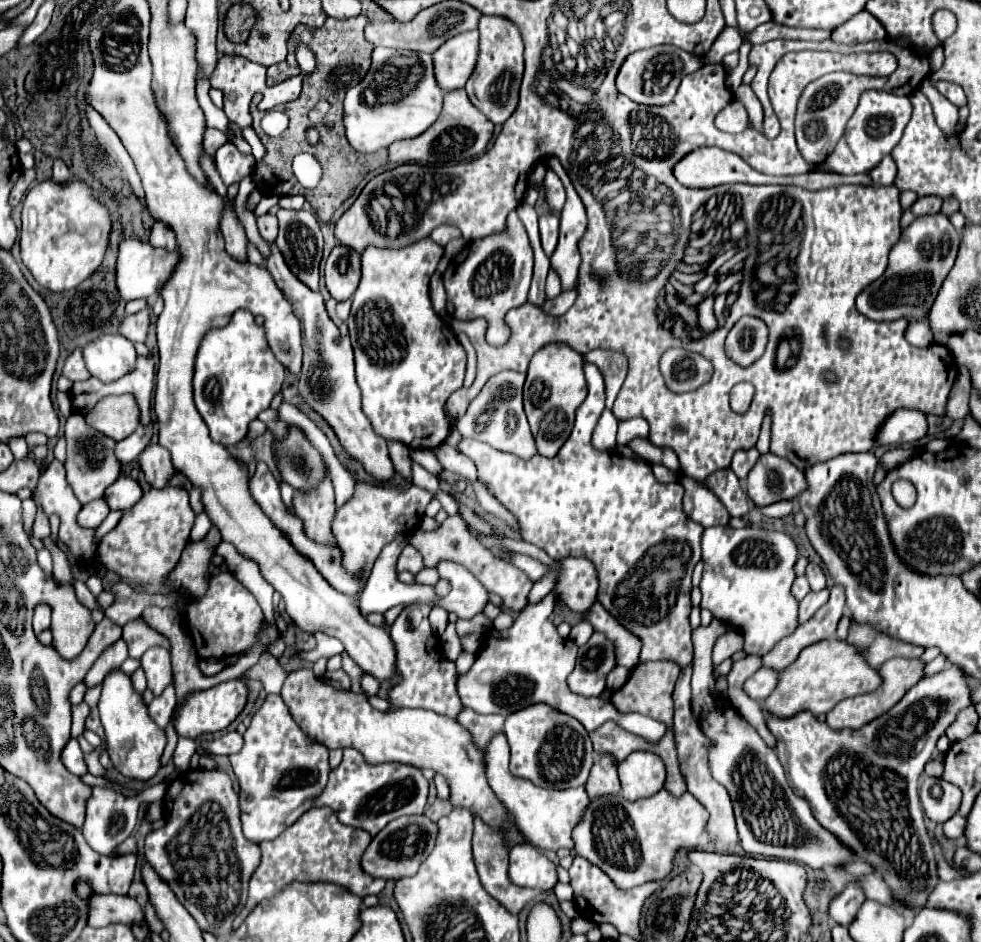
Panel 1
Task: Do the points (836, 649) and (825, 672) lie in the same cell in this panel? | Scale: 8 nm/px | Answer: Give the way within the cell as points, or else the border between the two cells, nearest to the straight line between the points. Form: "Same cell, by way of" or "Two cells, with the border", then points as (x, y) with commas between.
Same cell, by way of (831, 661)

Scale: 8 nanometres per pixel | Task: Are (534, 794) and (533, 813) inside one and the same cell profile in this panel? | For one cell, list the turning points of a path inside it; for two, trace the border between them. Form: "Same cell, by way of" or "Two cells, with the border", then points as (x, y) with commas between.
Same cell, by way of (534, 804)

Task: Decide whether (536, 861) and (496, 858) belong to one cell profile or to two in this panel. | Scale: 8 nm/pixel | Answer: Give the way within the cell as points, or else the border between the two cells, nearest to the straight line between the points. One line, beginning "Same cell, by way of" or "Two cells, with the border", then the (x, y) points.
Two cells, with the border (510, 851), (508, 861), (508, 873), (510, 879), (515, 884), (517, 884), (517, 886), (522, 887)

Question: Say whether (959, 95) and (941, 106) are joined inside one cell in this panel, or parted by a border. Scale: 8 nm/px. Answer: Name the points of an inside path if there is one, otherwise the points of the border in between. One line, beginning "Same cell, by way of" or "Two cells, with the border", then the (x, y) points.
Two cells, with the border (935, 81), (937, 90), (943, 96), (946, 96), (950, 103), (959, 107)

